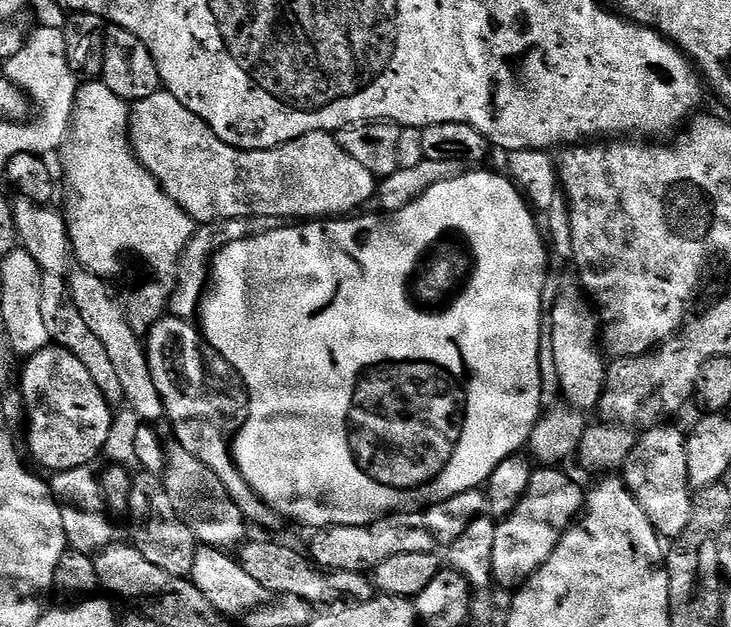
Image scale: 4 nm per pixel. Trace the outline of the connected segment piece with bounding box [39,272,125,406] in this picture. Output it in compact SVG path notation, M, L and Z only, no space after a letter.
M49 272L43 273L39 277L39 282L42 288L42 319L46 322L46 334L49 341L55 347L70 350L70 354L74 354L74 358L78 358L78 362L82 362L82 366L86 366L90 378L94 378L94 386L98 386L98 390L102 390L102 394L109 404L123 405L125 398L122 394L122 386L114 366L110 363L109 356L106 355L106 346L102 346L102 342L98 342L98 337L90 331L90 326L86 326L82 314L78 314L78 306L74 306L74 298L70 294L66 282L62 282L62 278L58 278L58 274Z

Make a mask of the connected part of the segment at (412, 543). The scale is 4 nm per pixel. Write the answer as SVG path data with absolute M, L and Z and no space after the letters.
M416 510L393 512L382 516L371 524L362 526L334 526L311 533L312 541L306 547L307 555L315 567L325 572L371 573L386 558L394 554L426 554L437 547L437 542L426 530L423 515Z

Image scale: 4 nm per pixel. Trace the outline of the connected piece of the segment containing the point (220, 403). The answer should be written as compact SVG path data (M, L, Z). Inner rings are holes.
M165 314L159 320L154 322L154 326L149 330L146 337L146 347L148 349L148 365L150 366L150 378L154 378L154 386L158 386L158 394L162 398L162 406L166 413L167 423L172 423L172 432L174 435L175 443L181 444L183 448L190 454L194 454L194 458L198 458L198 462L202 462L205 466L210 466L210 470L214 470L214 474L218 474L218 479L222 481L222 486L226 486L226 494L230 494L230 498L234 498L234 502L238 506L238 510L242 510L245 521L249 525L257 524L260 528L276 528L282 524L281 517L277 516L276 511L270 506L266 506L266 502L262 502L254 494L254 490L246 482L246 478L242 478L242 474L238 470L236 461L232 459L232 445L230 437L237 431L238 425L243 421L248 410L248 394L241 394L240 388L244 382L241 380L238 373L228 365L226 358L222 358L222 354L218 354L218 350L214 350L214 346L206 343L201 329L195 323L183 320L171 314Z

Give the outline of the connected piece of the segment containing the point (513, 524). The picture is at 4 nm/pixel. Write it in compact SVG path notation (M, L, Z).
M540 466L533 471L530 486L508 516L497 523L494 534L492 578L504 588L519 589L530 579L558 546L566 529L581 515L586 499L585 489L580 489L566 473L556 466Z

